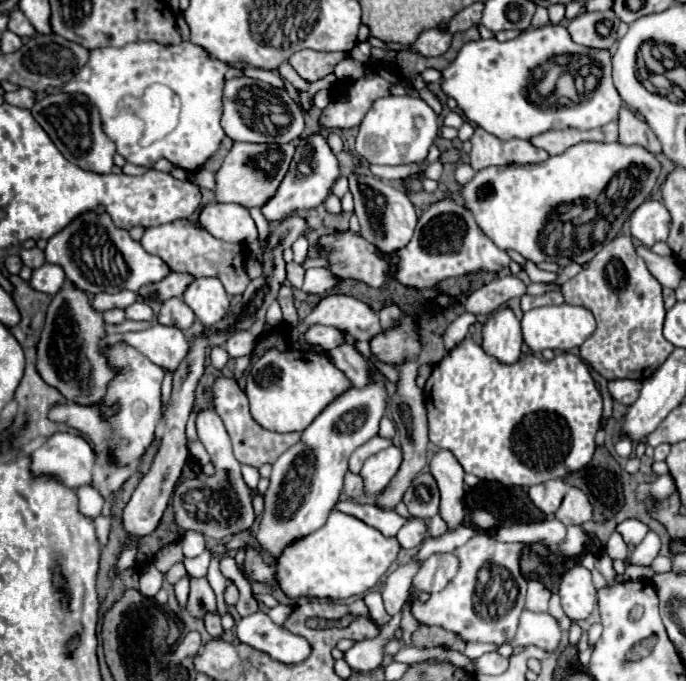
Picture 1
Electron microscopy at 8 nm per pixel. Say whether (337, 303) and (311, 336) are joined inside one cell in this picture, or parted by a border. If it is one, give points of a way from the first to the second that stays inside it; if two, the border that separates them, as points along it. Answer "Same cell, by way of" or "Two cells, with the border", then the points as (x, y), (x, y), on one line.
Two cells, with the border (305, 342), (303, 331), (306, 331), (307, 327), (312, 324), (323, 324), (324, 326), (337, 328), (347, 336)

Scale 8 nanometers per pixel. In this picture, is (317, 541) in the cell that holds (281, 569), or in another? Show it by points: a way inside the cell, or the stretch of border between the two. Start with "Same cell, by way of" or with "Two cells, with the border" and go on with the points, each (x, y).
Same cell, by way of (297, 551)

